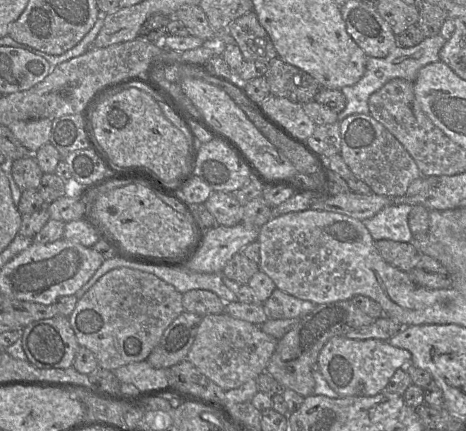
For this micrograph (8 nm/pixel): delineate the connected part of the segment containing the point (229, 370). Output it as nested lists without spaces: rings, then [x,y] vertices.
[[[224,312],[221,314],[210,314],[202,318],[186,359],[223,391],[228,391],[240,387],[249,380],[256,379],[261,373],[266,371],[278,341],[263,332],[258,325],[233,318]]]

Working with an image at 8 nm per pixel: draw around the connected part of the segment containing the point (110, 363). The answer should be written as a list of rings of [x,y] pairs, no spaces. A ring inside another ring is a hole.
[[[118,267],[101,276],[78,299],[75,309],[69,316],[69,322],[79,346],[89,349],[95,355],[98,366],[113,371],[129,363],[141,362],[148,358],[161,340],[164,331],[184,311],[182,298],[183,294],[174,286],[152,273]]]

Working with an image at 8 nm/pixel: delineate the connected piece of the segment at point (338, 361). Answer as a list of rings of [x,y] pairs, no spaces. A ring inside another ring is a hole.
[[[334,336],[321,349],[317,369],[328,385],[340,397],[374,396],[385,390],[387,383],[399,368],[411,363],[411,353],[379,339],[348,339]]]

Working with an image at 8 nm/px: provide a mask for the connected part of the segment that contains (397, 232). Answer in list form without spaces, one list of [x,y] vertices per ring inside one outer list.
[[[392,204],[384,207],[375,216],[361,222],[368,229],[374,241],[393,240],[411,242],[412,232],[408,216],[412,209],[408,204]]]

